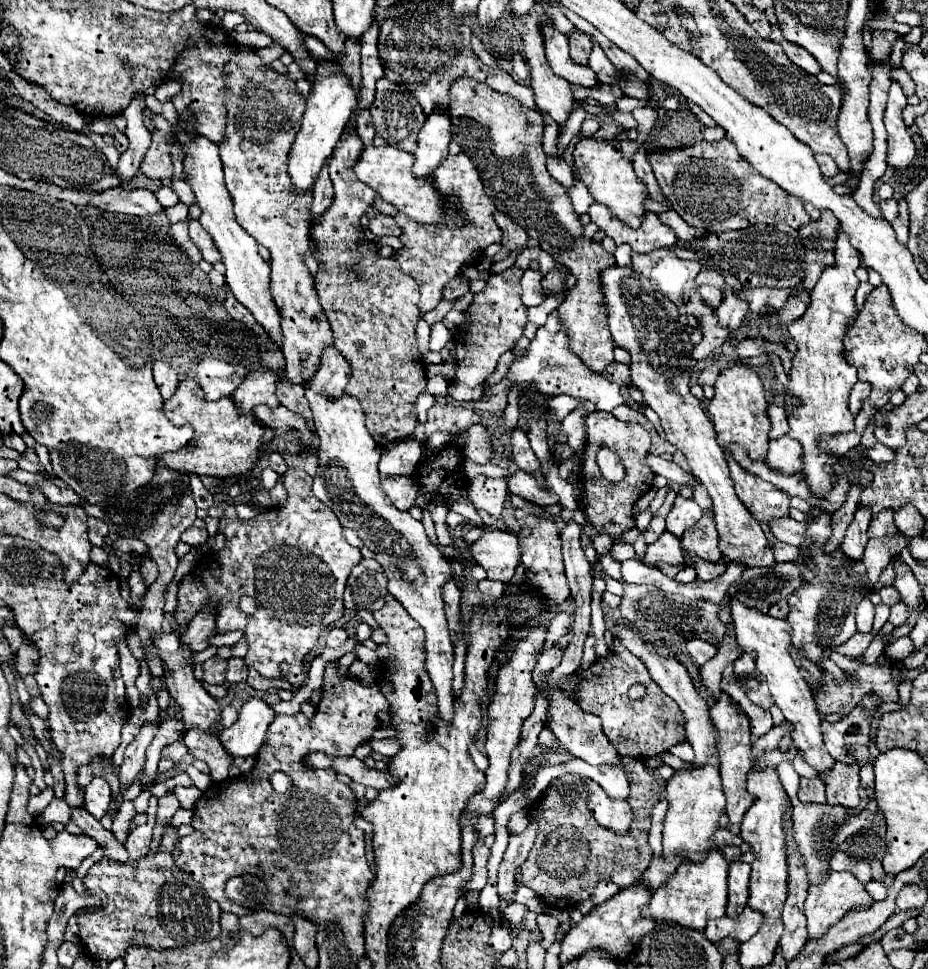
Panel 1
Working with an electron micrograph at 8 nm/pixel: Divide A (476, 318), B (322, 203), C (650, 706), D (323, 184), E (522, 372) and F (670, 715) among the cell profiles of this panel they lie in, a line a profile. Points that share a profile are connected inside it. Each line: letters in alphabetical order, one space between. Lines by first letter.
A
B D
C F
E

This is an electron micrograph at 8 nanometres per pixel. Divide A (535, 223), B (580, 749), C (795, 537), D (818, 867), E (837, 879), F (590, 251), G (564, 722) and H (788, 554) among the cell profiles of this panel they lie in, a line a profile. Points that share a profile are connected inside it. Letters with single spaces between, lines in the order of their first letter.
A F
B G
C
D
E
H

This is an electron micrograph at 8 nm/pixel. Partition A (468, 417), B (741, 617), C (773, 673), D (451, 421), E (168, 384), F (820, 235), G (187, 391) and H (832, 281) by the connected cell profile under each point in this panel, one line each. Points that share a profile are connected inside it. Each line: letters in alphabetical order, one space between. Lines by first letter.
A D
B C
E
F
G
H

